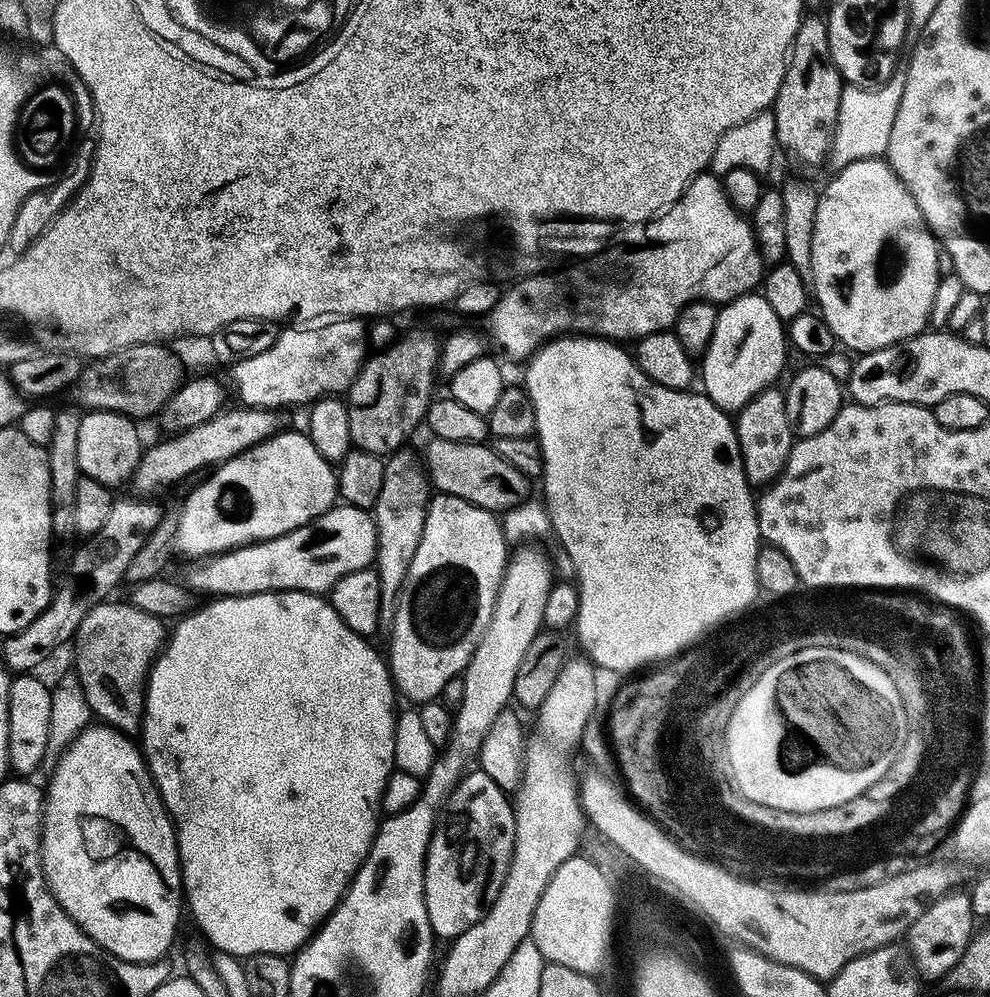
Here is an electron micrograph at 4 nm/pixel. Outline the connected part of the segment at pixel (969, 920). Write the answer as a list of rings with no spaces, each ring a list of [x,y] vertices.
[[[962,890],[945,892],[944,895],[935,897],[925,907],[924,913],[912,925],[906,933],[907,951],[910,959],[921,977],[939,981],[947,976],[950,969],[956,965],[958,958],[966,950],[966,946],[972,941],[974,935],[974,917],[968,892]]]

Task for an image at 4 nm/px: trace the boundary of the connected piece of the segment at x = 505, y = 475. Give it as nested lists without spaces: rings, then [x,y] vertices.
[[[431,437],[429,441],[425,452],[422,452],[422,462],[429,481],[437,493],[462,498],[480,509],[486,509],[488,512],[497,514],[502,514],[514,506],[520,505],[522,501],[529,499],[528,485],[530,485],[530,479],[518,470],[516,466],[512,466],[510,462],[504,460],[493,451],[489,445],[485,443],[448,442],[446,439],[438,439],[436,437]]]

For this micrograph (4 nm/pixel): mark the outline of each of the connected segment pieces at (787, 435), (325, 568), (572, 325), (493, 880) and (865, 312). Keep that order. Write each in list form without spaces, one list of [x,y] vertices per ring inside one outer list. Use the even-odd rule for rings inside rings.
[[[779,387],[764,388],[745,408],[735,413],[736,437],[740,443],[740,453],[744,463],[744,473],[748,483],[753,486],[771,485],[780,476],[792,453],[794,433],[788,425],[784,392]]]
[[[340,502],[309,523],[312,527],[312,592],[327,593],[346,574],[373,567],[376,559],[376,522],[371,511]]]
[[[711,171],[701,172],[688,183],[671,208],[648,221],[646,231],[652,239],[649,244],[640,244],[637,248],[609,247],[583,262],[573,263],[573,268],[565,272],[552,270],[547,274],[526,276],[517,279],[513,288],[505,287],[494,310],[486,317],[487,339],[491,343],[493,340],[510,359],[521,362],[532,357],[542,344],[569,334],[636,342],[651,332],[669,331],[680,311],[692,300],[709,300],[723,306],[761,287],[766,265],[760,257],[749,217],[732,205],[721,177]]]
[[[479,770],[469,771],[446,801],[424,863],[424,897],[433,937],[451,942],[488,913],[512,865],[516,814],[509,793]]]
[[[877,158],[875,160],[859,160],[853,164],[847,164],[846,167],[839,169],[835,175],[836,177],[834,177],[833,180],[825,186],[824,192],[822,188],[822,191],[819,193],[818,199],[816,201],[816,221],[814,222],[814,246],[812,247],[812,274],[810,277],[810,288],[814,293],[815,303],[816,300],[818,303],[820,303],[820,308],[818,307],[819,315],[823,316],[824,320],[830,326],[830,330],[834,330],[837,341],[839,341],[839,343],[843,345],[845,349],[851,350],[850,348],[853,348],[853,350],[856,351],[856,354],[863,354],[865,352],[873,352],[879,348],[888,348],[892,344],[898,344],[900,341],[908,340],[912,336],[918,336],[921,332],[925,331],[925,329],[929,327],[928,315],[930,314],[930,306],[934,302],[934,290],[938,286],[938,282],[940,281],[940,277],[942,275],[942,269],[940,269],[940,256],[942,260],[942,252],[938,247],[938,241],[936,237],[932,235],[931,228],[929,228],[927,222],[924,220],[922,210],[918,210],[918,202],[914,202],[914,198],[910,194],[910,190],[908,187],[906,187],[906,185],[904,185],[904,183],[900,181],[896,171],[894,171],[894,169],[888,165],[887,159]]]

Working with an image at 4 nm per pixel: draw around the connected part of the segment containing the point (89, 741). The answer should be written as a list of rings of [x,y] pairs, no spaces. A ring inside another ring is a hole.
[[[103,722],[89,723],[88,727],[81,729],[80,732],[75,733],[67,741],[68,749],[61,754],[60,769],[52,776],[52,781],[46,784],[46,795],[44,797],[44,819],[40,825],[40,861],[44,867],[44,877],[48,883],[48,888],[52,891],[53,898],[60,903],[62,910],[66,910],[66,914],[72,921],[77,924],[85,934],[100,948],[103,948],[109,956],[117,956],[126,962],[154,962],[155,960],[163,960],[169,954],[168,947],[172,944],[172,939],[176,936],[176,927],[180,924],[180,908],[182,912],[182,881],[180,878],[180,855],[178,854],[178,846],[176,845],[176,827],[172,825],[172,816],[168,812],[168,807],[164,805],[164,799],[160,797],[160,792],[156,788],[156,783],[152,780],[152,774],[148,771],[148,761],[144,759],[144,753],[138,747],[131,735],[120,732],[117,728],[112,728],[109,724]]]

